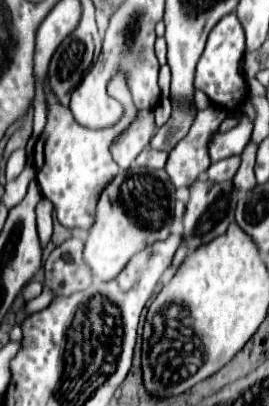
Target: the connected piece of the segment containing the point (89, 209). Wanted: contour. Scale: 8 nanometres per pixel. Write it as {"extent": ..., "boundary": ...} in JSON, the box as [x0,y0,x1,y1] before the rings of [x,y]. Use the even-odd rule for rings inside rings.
{"extent":[33,77,136,229],"boundary":[[[114,77],[108,91],[112,97],[116,97],[124,105],[124,117],[112,127],[88,129],[74,121],[68,107],[58,105],[56,97],[52,95],[52,91],[48,91],[48,83],[46,83],[48,123],[46,123],[46,129],[42,135],[37,139],[33,163],[36,169],[39,169],[36,170],[36,180],[41,187],[43,197],[54,203],[58,221],[68,229],[74,229],[74,227],[90,229],[92,227],[96,201],[98,201],[100,193],[104,191],[104,187],[118,173],[118,165],[110,159],[108,147],[110,147],[114,135],[120,135],[120,131],[124,131],[124,127],[128,127],[136,117],[136,107],[130,99],[128,87],[122,77]],[[39,153],[43,153],[44,161],[39,161]]]}

